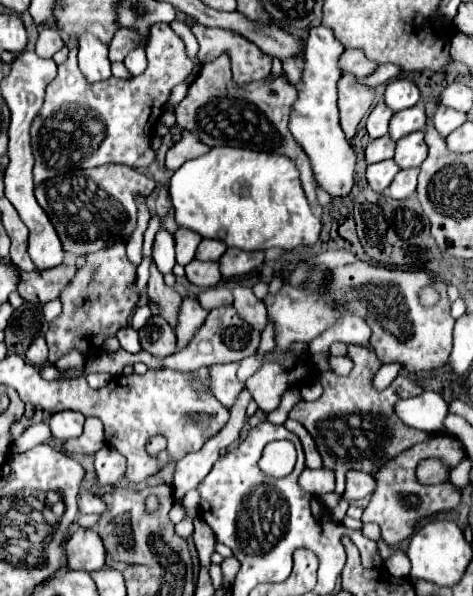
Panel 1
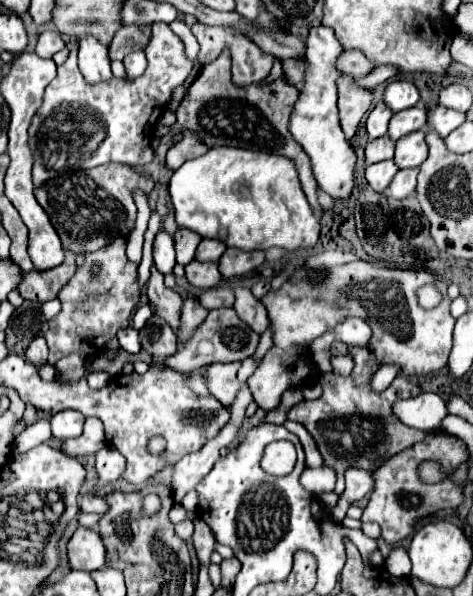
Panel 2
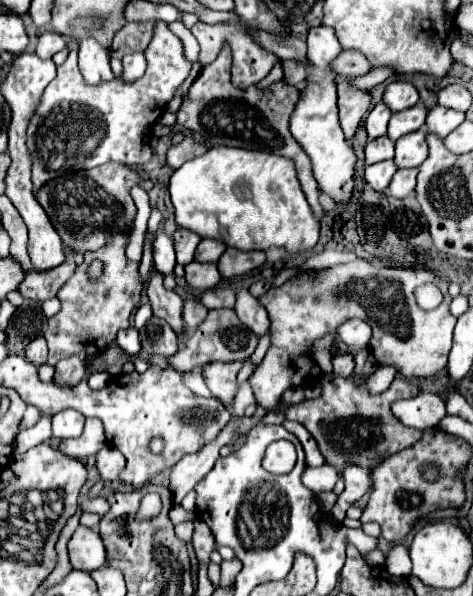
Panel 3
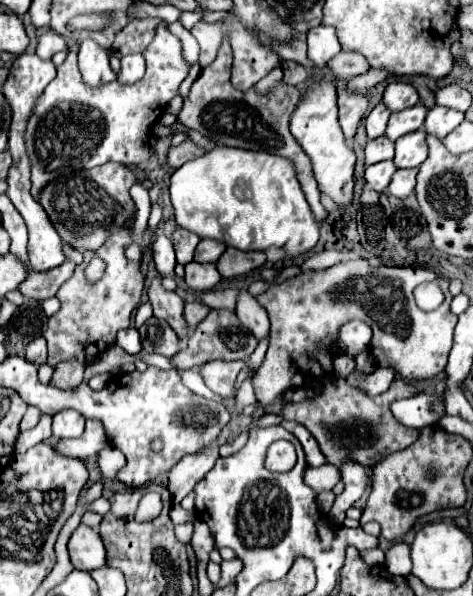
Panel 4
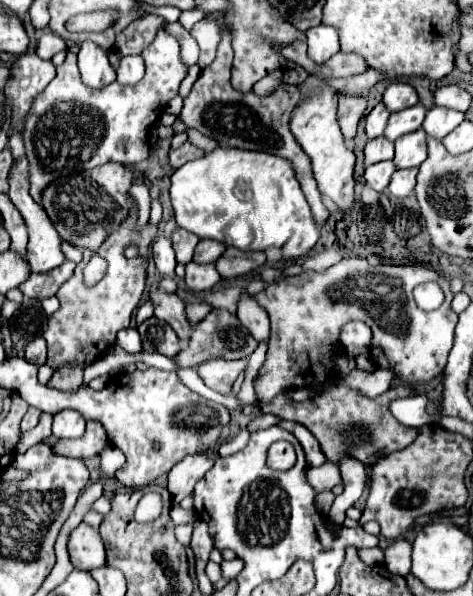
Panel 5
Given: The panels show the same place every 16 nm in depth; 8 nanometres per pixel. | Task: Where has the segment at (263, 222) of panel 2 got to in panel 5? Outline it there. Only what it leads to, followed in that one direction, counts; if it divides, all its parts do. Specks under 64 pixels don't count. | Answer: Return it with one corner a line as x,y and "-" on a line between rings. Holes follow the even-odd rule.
216,148
172,174
170,196
180,228
240,250
284,246
282,258
294,260
306,256
320,238
320,229
310,214
310,206
300,190
292,164
274,154
-
304,224
308,224
308,232
296,234
296,228
304,228

